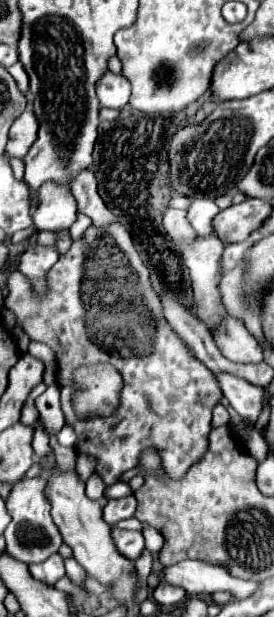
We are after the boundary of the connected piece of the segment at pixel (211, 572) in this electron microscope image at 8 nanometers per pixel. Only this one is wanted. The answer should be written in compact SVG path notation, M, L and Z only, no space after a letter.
M180 561L160 571L160 581L184 587L188 595L212 595L216 591L230 591L232 599L244 599L252 595L258 585L254 581L234 579L224 567L210 565L204 561Z

